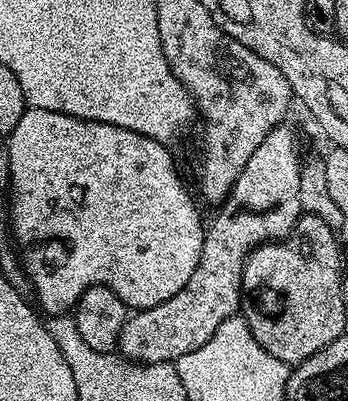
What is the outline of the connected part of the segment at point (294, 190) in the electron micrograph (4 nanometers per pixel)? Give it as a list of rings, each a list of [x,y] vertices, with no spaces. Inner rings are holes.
[[[283,123],[278,125],[268,135],[265,139],[262,140],[260,146],[256,148],[254,154],[251,155],[250,160],[244,165],[242,173],[238,175],[231,191],[227,195],[226,199],[221,202],[219,206],[220,210],[216,217],[213,219],[212,223],[209,222],[207,229],[205,230],[202,253],[199,255],[198,266],[194,269],[193,276],[190,277],[190,281],[174,295],[170,297],[169,300],[162,302],[160,305],[148,307],[142,311],[133,312],[127,319],[126,325],[123,326],[123,329],[120,333],[120,345],[119,352],[122,357],[132,361],[132,362],[141,362],[141,363],[150,363],[150,362],[175,362],[180,359],[182,356],[185,356],[186,353],[196,352],[206,344],[216,335],[217,329],[222,325],[222,321],[226,319],[233,318],[239,312],[240,306],[240,297],[241,297],[241,279],[242,279],[242,269],[244,268],[245,261],[248,259],[249,253],[262,243],[266,242],[276,242],[279,239],[284,239],[288,236],[293,229],[296,227],[297,221],[300,219],[303,211],[300,205],[300,181],[301,181],[301,171],[302,171],[302,156],[298,151],[298,141],[293,129],[288,126],[288,123]]]

